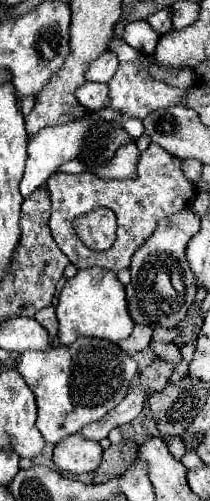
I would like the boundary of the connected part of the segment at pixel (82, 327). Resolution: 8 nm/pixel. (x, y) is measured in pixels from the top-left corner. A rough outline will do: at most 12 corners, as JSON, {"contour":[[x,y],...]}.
{"contour":[[79,270],[55,306],[57,342],[119,342],[133,330],[125,288]]}

